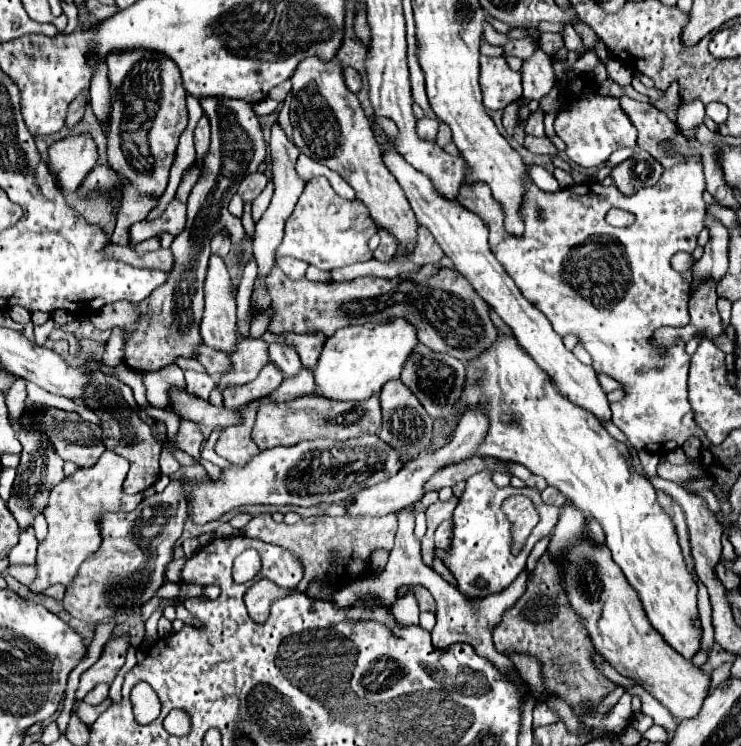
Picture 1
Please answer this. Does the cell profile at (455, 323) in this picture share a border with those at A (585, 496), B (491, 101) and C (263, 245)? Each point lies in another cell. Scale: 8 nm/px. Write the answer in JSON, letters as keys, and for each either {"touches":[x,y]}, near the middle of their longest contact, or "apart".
{"A":{"touches":[486,350]},"B":"apart","C":{"touches":[269,271]}}

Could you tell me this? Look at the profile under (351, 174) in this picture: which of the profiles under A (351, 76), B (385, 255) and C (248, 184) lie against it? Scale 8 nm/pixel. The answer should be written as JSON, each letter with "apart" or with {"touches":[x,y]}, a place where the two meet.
{"A":{"touches":[346,83]},"B":{"touches":[390,233]},"C":"apart"}

